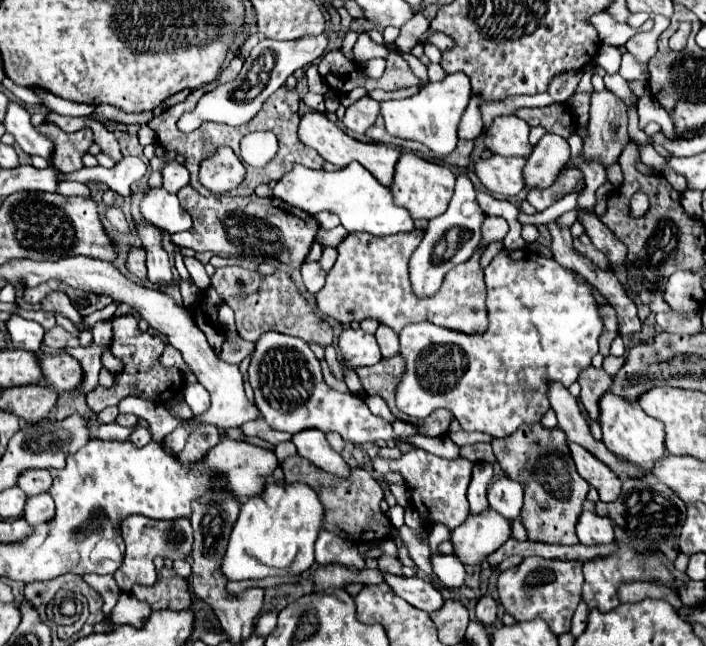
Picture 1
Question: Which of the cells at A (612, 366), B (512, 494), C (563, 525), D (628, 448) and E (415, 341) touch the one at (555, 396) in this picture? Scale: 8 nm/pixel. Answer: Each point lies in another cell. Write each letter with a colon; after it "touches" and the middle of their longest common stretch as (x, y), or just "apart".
A: apart
B: apart
C: touches (563, 432)
D: touches (620, 459)
E: touches (546, 390)

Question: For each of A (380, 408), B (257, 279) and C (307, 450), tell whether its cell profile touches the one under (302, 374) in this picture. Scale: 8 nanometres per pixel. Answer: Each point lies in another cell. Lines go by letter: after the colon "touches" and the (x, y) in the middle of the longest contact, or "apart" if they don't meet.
A: touches (376, 414)
B: touches (283, 334)
C: touches (310, 428)

